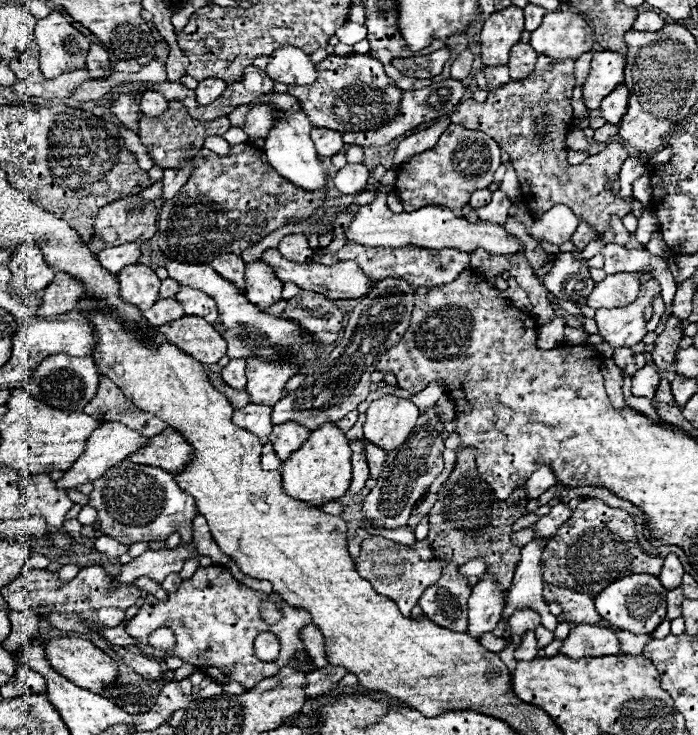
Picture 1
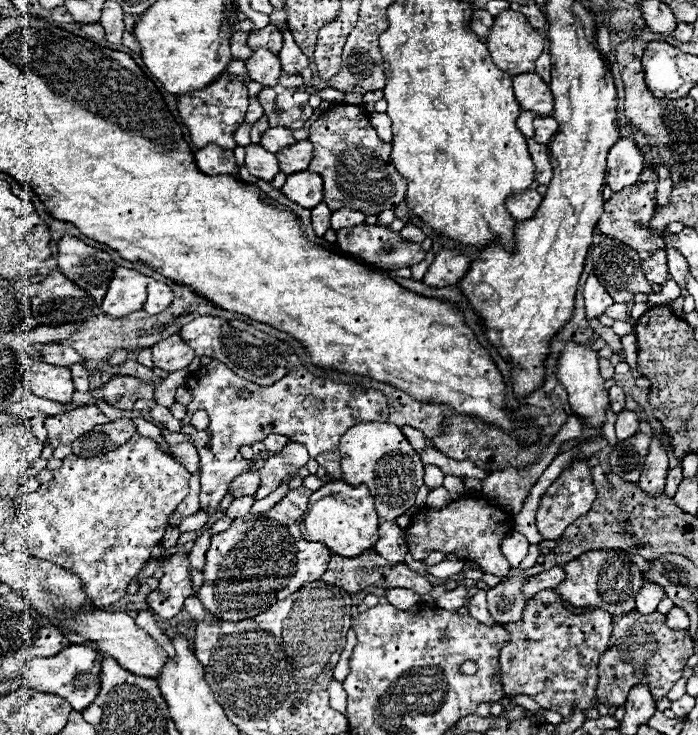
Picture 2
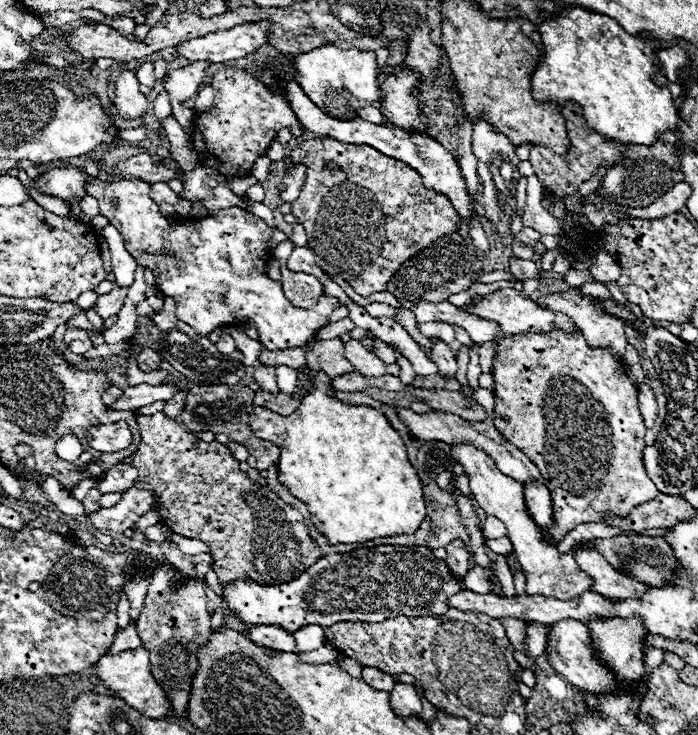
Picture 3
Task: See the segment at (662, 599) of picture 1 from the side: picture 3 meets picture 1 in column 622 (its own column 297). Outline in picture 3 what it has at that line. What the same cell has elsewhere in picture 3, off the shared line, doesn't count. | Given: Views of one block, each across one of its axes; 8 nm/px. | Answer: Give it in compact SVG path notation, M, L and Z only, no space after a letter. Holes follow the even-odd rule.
M376 546L360 548L346 554L330 554L320 558L312 568L308 568L296 580L278 586L262 586L250 578L240 578L232 584L222 586L226 606L244 622L244 624L276 624L286 632L296 632L302 626L316 624L328 626L344 620L366 620L366 622L384 622L396 616L442 616L448 612L446 598L452 592L464 590L462 580L456 580L446 562L436 558L428 548L404 548L404 546Z

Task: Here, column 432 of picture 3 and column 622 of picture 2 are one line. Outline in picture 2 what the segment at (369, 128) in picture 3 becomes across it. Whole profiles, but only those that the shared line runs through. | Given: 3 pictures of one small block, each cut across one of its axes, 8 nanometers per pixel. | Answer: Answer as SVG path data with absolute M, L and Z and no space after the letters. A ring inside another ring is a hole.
M620 138L608 152L606 184L620 192L638 180L644 170L644 158L632 138Z

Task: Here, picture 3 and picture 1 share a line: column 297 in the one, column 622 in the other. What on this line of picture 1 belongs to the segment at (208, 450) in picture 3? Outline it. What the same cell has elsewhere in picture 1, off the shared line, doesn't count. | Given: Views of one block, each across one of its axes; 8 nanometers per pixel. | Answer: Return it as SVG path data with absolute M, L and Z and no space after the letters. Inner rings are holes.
M582 500L572 512L570 520L562 524L558 534L546 544L542 554L544 582L558 584L560 588L574 588L588 596L600 594L608 584L622 576L632 574L654 574L662 568L662 556L646 554L634 530L634 516L626 510L610 508L602 500Z

